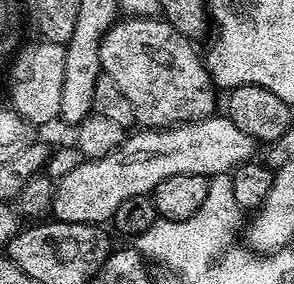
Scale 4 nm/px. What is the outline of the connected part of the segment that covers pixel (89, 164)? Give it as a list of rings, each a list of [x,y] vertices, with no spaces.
[[[226,115],[203,117],[201,121],[188,121],[185,125],[173,125],[170,129],[141,128],[136,132],[125,136],[121,145],[110,151],[110,155],[102,155],[102,159],[93,161],[81,160],[81,165],[74,166],[61,181],[55,182],[56,194],[50,210],[55,220],[87,225],[108,223],[118,207],[126,203],[126,199],[149,196],[158,187],[158,183],[162,183],[162,179],[170,179],[170,175],[202,175],[212,178],[220,174],[231,174],[238,166],[249,164],[258,153],[258,142],[246,135],[246,131],[238,131],[238,127],[234,127],[234,123]]]

